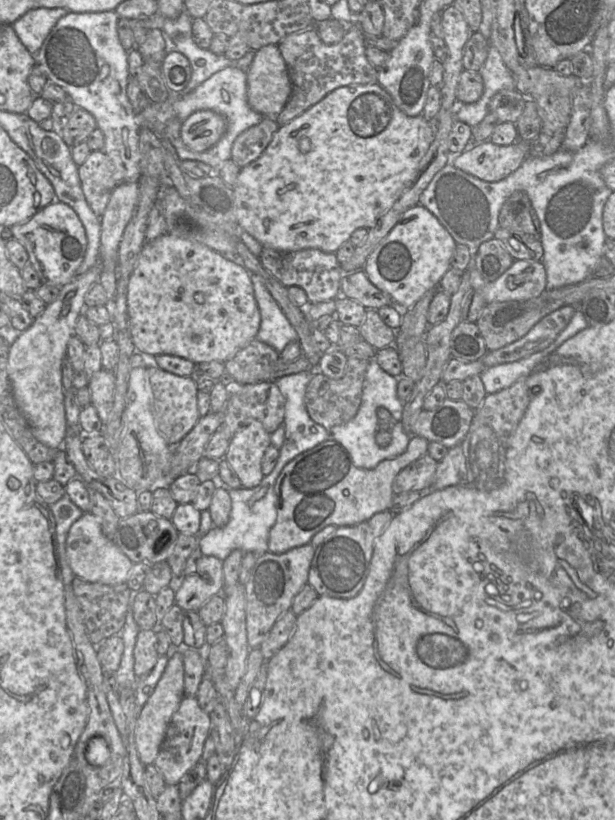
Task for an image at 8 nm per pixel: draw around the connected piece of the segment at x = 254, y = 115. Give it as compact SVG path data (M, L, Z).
M230 66L216 72L187 94L181 95L180 93L171 93L165 101L151 103L138 116L139 126L151 129L158 137L164 136L165 125L170 119L178 118L180 121L183 121L192 113L199 110L212 110L223 115L228 123L225 134L214 146L203 152L196 152L189 149L182 140L178 141L178 146L173 147L180 160L196 160L204 162L211 166L214 172L217 172L226 160L231 159L232 145L237 136L249 127L260 123L263 118L265 118L248 105L246 70Z

